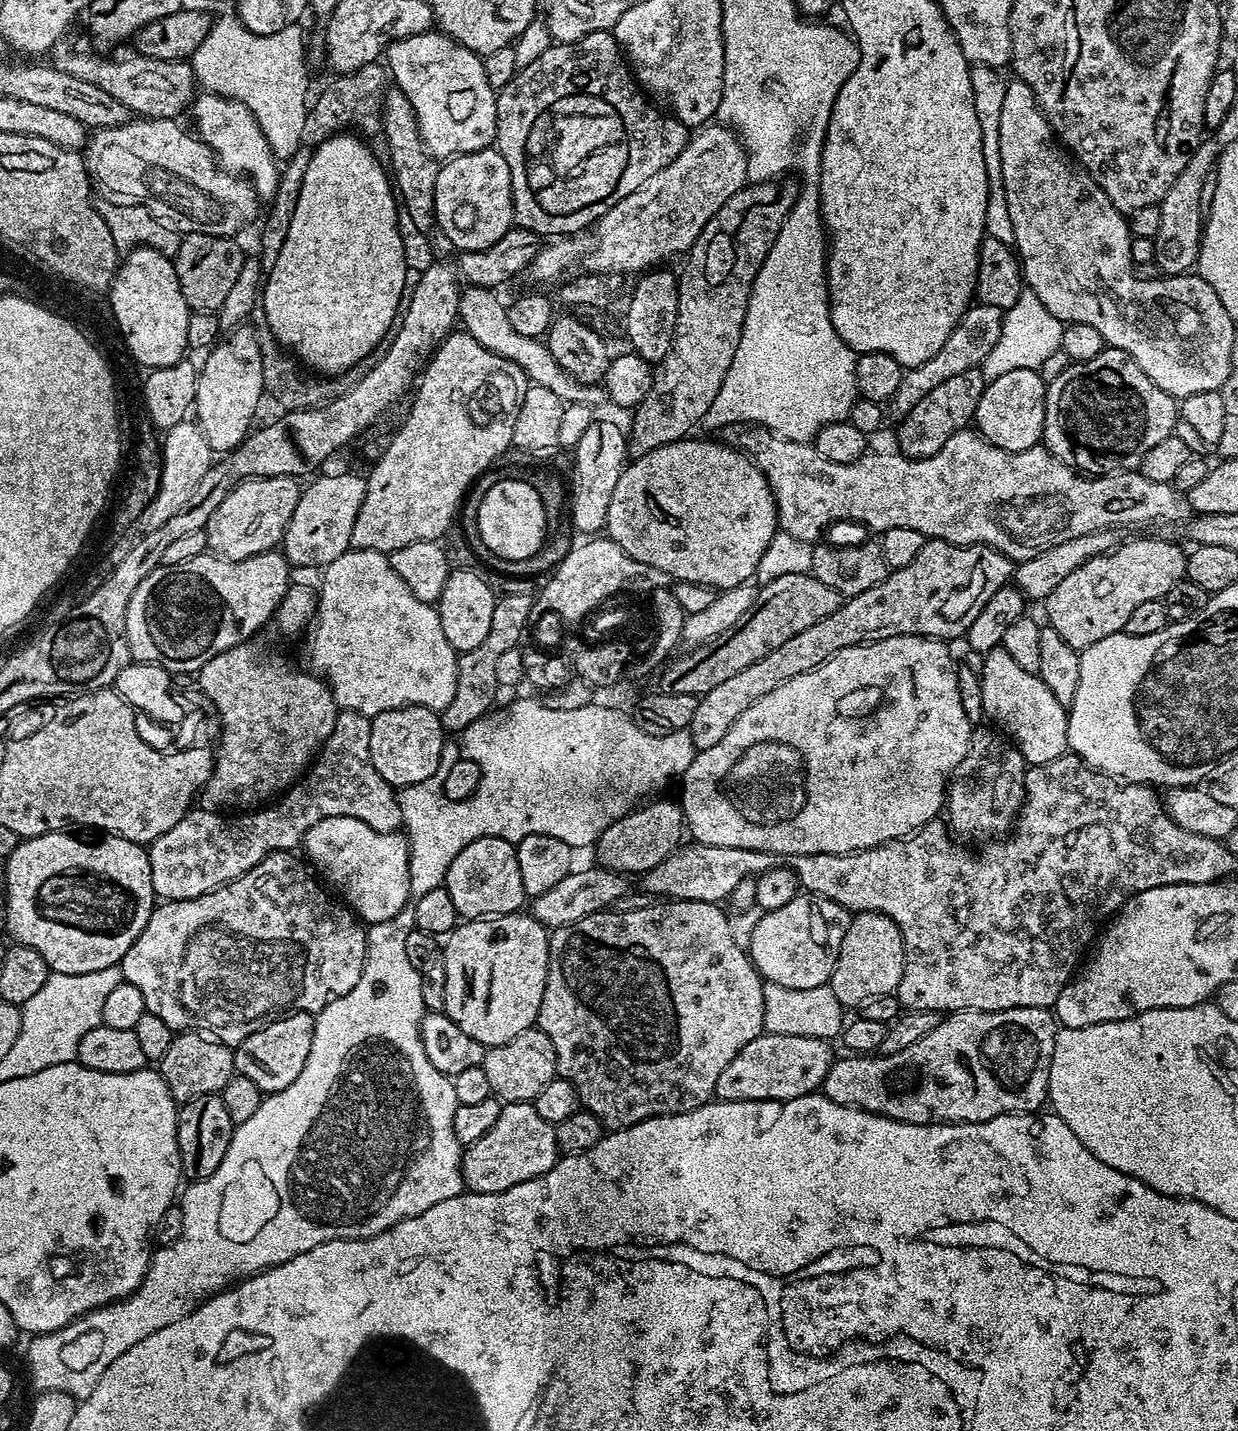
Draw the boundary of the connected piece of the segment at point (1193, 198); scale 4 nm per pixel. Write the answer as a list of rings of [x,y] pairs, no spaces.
[[[1201,146],[1196,148],[1191,155],[1189,162],[1184,170],[1171,183],[1170,189],[1160,200],[1159,214],[1161,215],[1161,225],[1158,226],[1158,234],[1155,242],[1155,267],[1159,267],[1163,275],[1178,276],[1189,273],[1196,265],[1196,260],[1200,256],[1200,240],[1203,236],[1204,217],[1201,214],[1202,189],[1206,181],[1211,177],[1216,164],[1219,163],[1221,149],[1215,146]]]

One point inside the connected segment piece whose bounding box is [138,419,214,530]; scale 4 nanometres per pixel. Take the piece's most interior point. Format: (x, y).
(186, 456)

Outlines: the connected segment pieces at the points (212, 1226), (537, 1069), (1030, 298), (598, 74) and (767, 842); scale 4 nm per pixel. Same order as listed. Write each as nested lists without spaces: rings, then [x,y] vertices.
[[[407,906],[396,917],[378,922],[367,929],[366,962],[362,966],[362,978],[358,978],[358,986],[342,994],[342,998],[334,998],[330,1006],[315,1013],[314,1042],[310,1042],[310,1054],[306,1058],[306,1066],[302,1066],[302,1074],[298,1074],[298,1078],[294,1078],[294,1082],[290,1082],[286,1090],[265,1095],[258,1111],[251,1118],[246,1118],[246,1122],[233,1127],[230,1146],[226,1146],[226,1158],[222,1158],[218,1170],[214,1170],[210,1178],[193,1180],[187,1185],[188,1189],[183,1189],[178,1200],[178,1206],[182,1210],[182,1232],[172,1244],[165,1244],[153,1251],[140,1287],[117,1303],[96,1308],[58,1330],[41,1332],[29,1339],[32,1341],[28,1344],[28,1376],[36,1390],[63,1392],[65,1396],[73,1398],[86,1397],[94,1390],[98,1378],[106,1370],[106,1366],[114,1362],[114,1358],[126,1354],[126,1350],[130,1350],[134,1342],[142,1342],[142,1338],[154,1334],[154,1330],[162,1330],[162,1326],[170,1326],[170,1322],[178,1322],[183,1316],[190,1315],[197,1304],[221,1291],[229,1282],[263,1272],[265,1268],[273,1268],[282,1262],[290,1262],[290,1258],[306,1254],[306,1250],[314,1250],[314,1246],[322,1246],[331,1240],[365,1240],[377,1236],[406,1217],[422,1214],[422,1210],[430,1210],[430,1206],[438,1206],[438,1202],[454,1198],[465,1191],[464,1175],[460,1169],[462,1145],[456,1136],[457,1102],[454,1098],[454,1086],[449,1077],[434,1070],[430,1058],[426,1058],[426,1050],[422,1050],[420,1023],[426,1011],[422,1002],[424,977],[421,972],[414,970],[406,955],[406,938],[414,930],[415,923],[416,909]]]
[[[538,1026],[522,1030],[522,1034],[510,1038],[510,1042],[502,1046],[487,1049],[482,1067],[486,1070],[486,1078],[490,1081],[492,1095],[497,1100],[510,1104],[535,1101],[536,1095],[542,1091],[542,1086],[557,1079],[554,1046]]]
[[[1021,291],[1018,302],[1014,302],[1014,306],[1010,306],[1004,312],[1002,334],[994,350],[986,354],[982,365],[985,381],[1002,378],[1002,374],[1008,373],[1009,370],[1026,370],[1027,368],[1038,370],[1050,354],[1060,350],[1063,329],[1062,321],[1054,318],[1054,314],[1050,314],[1046,306],[1042,306],[1042,302],[1033,292]]]
[[[611,31],[595,32],[573,44],[553,43],[552,47],[538,54],[538,58],[530,62],[530,66],[519,69],[515,78],[505,88],[499,89],[496,98],[496,138],[494,141],[494,146],[500,151],[502,158],[506,158],[506,166],[510,166],[515,227],[534,230],[541,238],[559,238],[579,234],[591,229],[601,216],[607,214],[618,202],[622,202],[626,194],[634,194],[634,190],[638,190],[642,182],[654,178],[658,170],[670,166],[670,162],[674,162],[674,158],[678,158],[678,154],[682,154],[682,150],[688,145],[690,130],[682,121],[677,120],[667,111],[659,112],[651,102],[653,103],[638,87],[630,71],[630,65]]]
[[[895,636],[869,644],[846,646],[846,650],[838,650],[838,654],[814,670],[806,670],[806,674],[798,674],[790,678],[790,682],[782,682],[782,686],[770,690],[770,694],[758,698],[750,710],[742,710],[742,714],[738,714],[734,726],[726,730],[726,735],[722,737],[722,742],[718,742],[718,746],[697,751],[696,757],[684,771],[684,789],[678,795],[678,803],[684,810],[687,835],[695,843],[706,846],[734,846],[759,852],[775,852],[781,857],[791,858],[802,854],[861,852],[919,832],[922,826],[941,815],[946,804],[948,782],[962,758],[966,758],[974,727],[973,721],[968,721],[968,712],[964,709],[960,676],[956,673],[956,664],[952,661],[952,652],[948,648],[951,647],[945,641],[930,636]]]

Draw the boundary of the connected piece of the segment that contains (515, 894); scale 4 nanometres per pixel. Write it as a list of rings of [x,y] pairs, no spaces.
[[[478,838],[474,842],[470,842],[470,846],[466,846],[466,850],[462,850],[462,854],[458,854],[458,858],[454,858],[454,862],[450,862],[442,886],[454,902],[457,917],[464,920],[509,916],[512,912],[520,912],[523,904],[524,907],[526,904],[522,874],[518,870],[516,844],[502,838]]]

